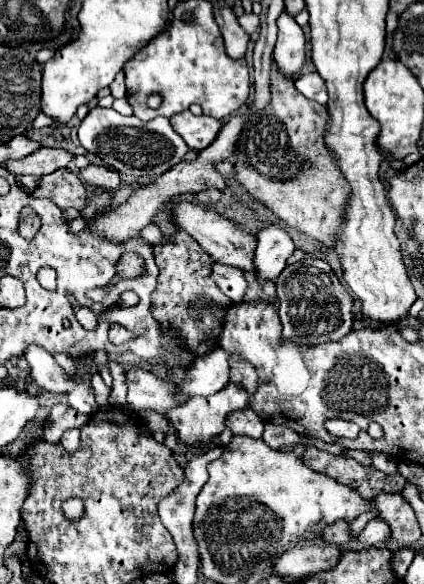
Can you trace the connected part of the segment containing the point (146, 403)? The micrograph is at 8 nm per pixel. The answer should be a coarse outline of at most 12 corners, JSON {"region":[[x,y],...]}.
{"region":[[143,369],[127,371],[127,403],[165,419],[183,405],[177,383]]}

